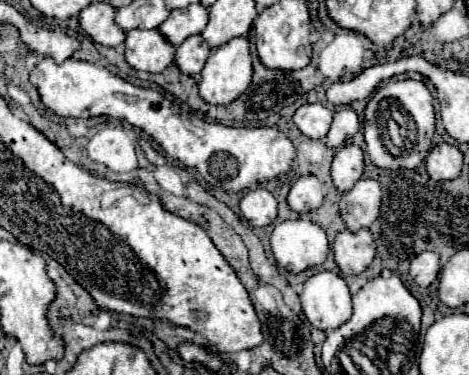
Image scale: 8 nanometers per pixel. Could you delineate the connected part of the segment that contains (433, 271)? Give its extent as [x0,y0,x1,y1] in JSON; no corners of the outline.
[410,251,440,287]

